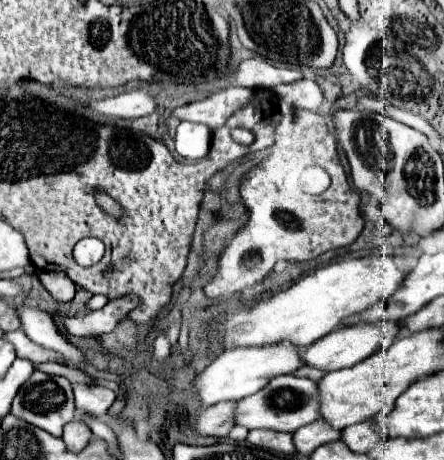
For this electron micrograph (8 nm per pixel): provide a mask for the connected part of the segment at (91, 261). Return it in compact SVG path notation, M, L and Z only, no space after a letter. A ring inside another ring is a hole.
M83 239L75 245L75 261L79 265L94 265L100 261L105 252L105 245L99 239ZM95 245L97 245L97 255L95 255Z

